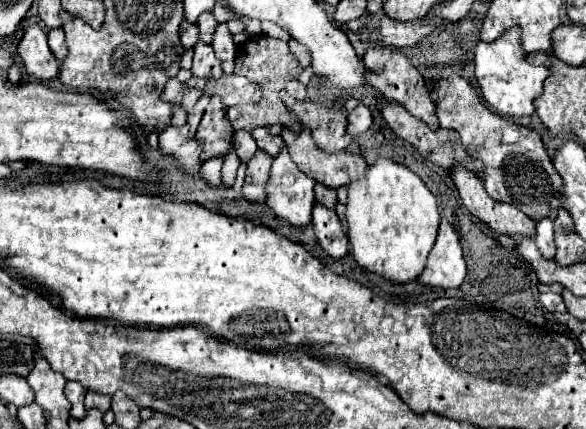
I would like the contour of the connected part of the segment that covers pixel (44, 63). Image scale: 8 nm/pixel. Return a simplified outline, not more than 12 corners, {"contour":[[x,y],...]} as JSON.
{"contour":[[29,26],[17,52],[25,72],[53,80],[59,62],[47,46],[47,32]]}

